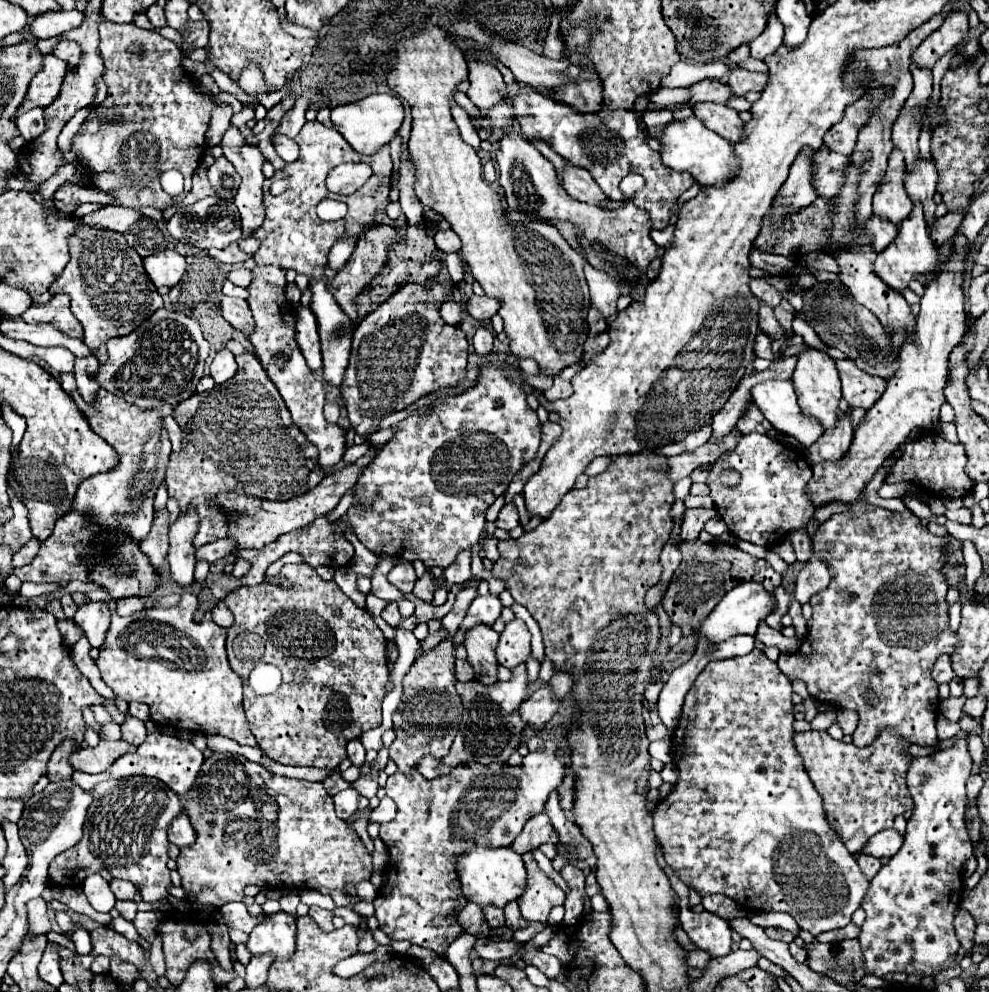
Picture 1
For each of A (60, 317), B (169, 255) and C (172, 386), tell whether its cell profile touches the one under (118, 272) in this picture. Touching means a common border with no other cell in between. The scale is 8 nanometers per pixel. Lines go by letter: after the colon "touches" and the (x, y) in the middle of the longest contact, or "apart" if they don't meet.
A: touches (72, 312)
B: touches (147, 274)
C: touches (124, 334)

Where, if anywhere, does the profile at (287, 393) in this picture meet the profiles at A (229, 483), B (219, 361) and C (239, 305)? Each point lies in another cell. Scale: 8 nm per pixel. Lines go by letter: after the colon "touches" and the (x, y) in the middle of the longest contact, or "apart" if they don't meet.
A: touches (290, 413)
B: apart
C: touches (251, 316)

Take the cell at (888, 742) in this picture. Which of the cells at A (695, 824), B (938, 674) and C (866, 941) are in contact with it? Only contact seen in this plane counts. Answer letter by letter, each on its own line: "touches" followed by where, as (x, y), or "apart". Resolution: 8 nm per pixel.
A: touches (819, 796)
B: apart
C: touches (907, 785)

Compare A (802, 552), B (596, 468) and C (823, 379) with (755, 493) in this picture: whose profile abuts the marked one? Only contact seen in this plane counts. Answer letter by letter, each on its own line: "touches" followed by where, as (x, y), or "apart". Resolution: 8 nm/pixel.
A: touches (794, 530)
B: apart
C: apart

